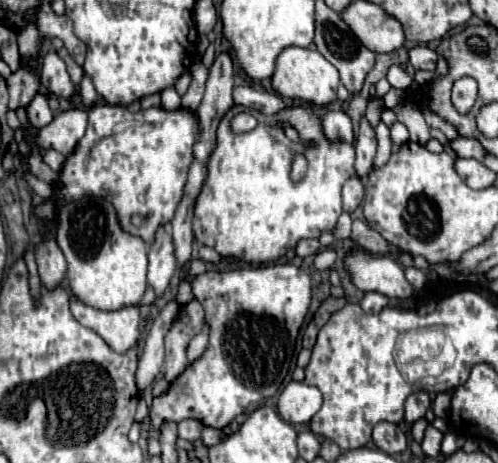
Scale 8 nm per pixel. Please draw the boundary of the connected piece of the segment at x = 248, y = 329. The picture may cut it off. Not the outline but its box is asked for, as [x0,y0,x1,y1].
[151,264,311,428]

